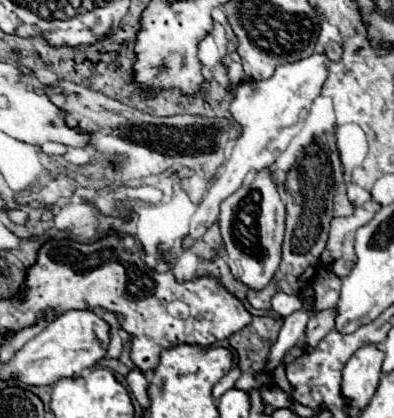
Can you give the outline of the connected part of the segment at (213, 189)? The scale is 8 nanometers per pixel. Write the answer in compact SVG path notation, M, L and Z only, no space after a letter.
M324 52L312 54L308 58L300 58L288 64L282 64L274 70L268 80L248 80L234 90L234 98L230 104L230 114L234 122L240 126L240 138L236 140L220 176L214 184L210 184L204 191L200 206L190 220L190 234L184 240L184 246L190 248L210 224L218 220L220 202L234 194L246 174L250 170L264 170L276 162L276 158L288 148L290 140L304 128L312 100L320 94L326 78L328 78L328 56Z

